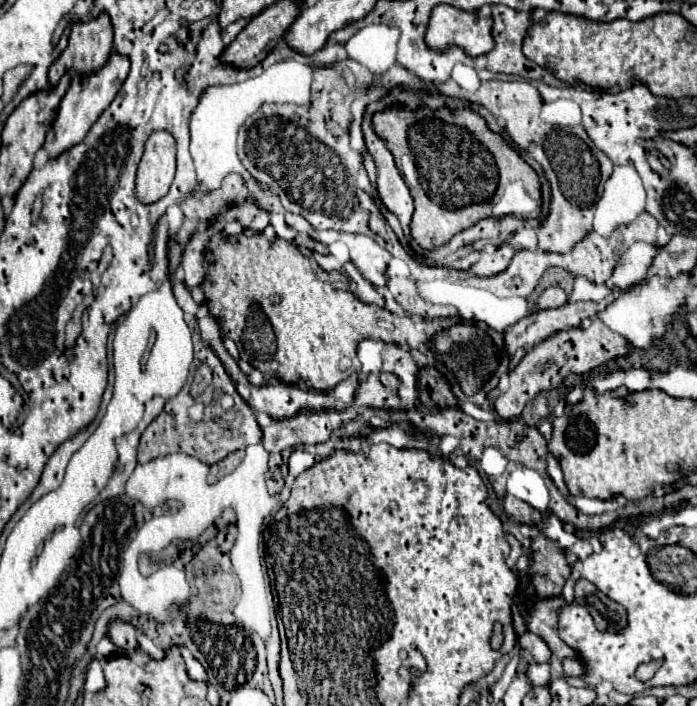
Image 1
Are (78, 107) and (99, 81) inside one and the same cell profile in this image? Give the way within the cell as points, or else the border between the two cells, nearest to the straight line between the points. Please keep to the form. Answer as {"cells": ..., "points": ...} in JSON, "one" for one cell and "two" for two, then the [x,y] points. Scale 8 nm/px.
{"cells":"one","points":[[87,93]]}

